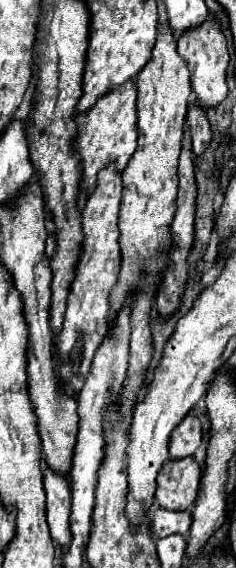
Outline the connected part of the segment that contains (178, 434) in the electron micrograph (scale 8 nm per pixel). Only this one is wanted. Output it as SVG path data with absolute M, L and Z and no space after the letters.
M187 413L185 419L173 429L171 439L169 439L169 457L171 459L183 459L189 457L197 451L197 447L201 445L201 421Z

